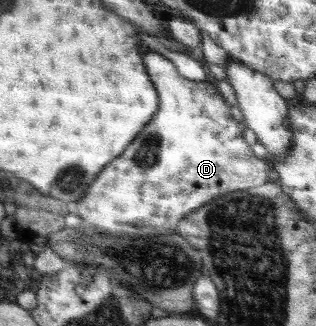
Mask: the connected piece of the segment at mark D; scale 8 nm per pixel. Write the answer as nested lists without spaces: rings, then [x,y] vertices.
[[[157,52],[143,55],[146,72],[158,93],[158,109],[138,137],[126,151],[104,166],[80,200],[74,202],[72,212],[82,219],[81,227],[96,229],[102,237],[146,237],[146,235],[174,235],[179,221],[188,213],[200,209],[208,201],[264,185],[268,182],[268,158],[257,158],[244,140],[240,123],[230,114],[230,105],[207,81],[182,77],[174,63]]]

